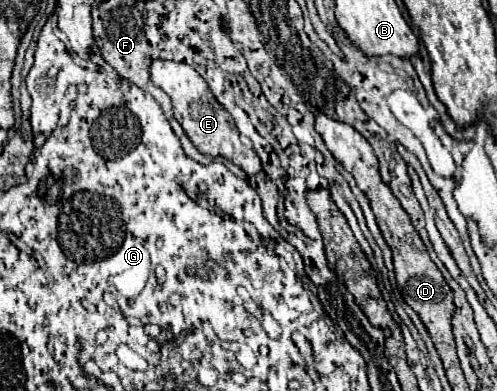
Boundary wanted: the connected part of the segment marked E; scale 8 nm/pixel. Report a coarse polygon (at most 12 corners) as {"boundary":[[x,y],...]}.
{"boundary":[[157,59],[151,81],[171,97],[175,119],[203,155],[247,175],[259,155],[233,117],[185,63]]}

